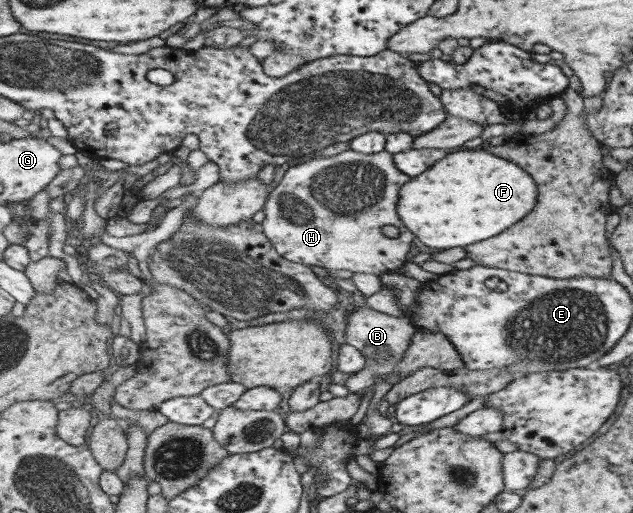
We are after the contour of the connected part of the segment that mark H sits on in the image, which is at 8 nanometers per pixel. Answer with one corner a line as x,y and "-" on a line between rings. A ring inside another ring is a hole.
349,149
331,158
314,158
288,168
267,200
262,226
279,254
291,262
328,270
347,270
353,274
382,274
400,270
409,261
412,251
410,242
416,240
416,234
406,228
398,210
400,190
410,180
412,178
398,168
394,155
387,151
361,154
-
390,224
400,230
398,237
389,238
382,232
382,228

